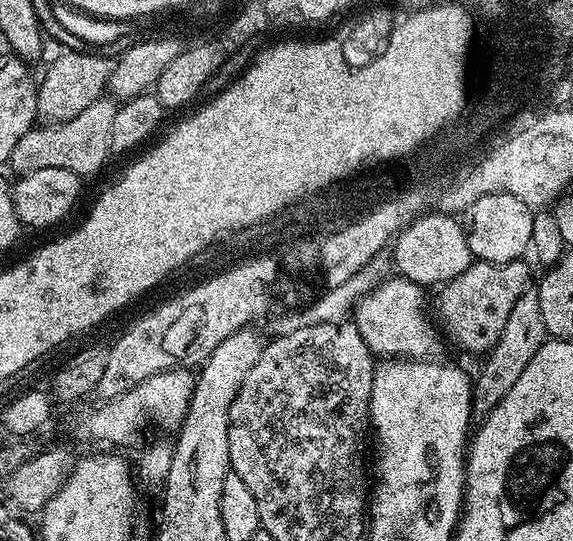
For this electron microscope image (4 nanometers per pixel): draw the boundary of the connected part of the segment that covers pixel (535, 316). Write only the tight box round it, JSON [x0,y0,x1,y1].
[472,288,549,420]

